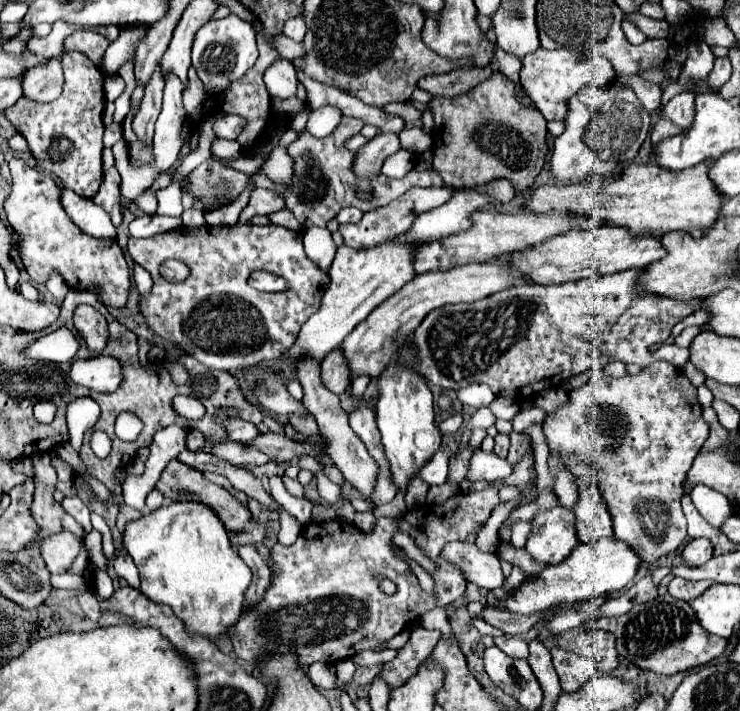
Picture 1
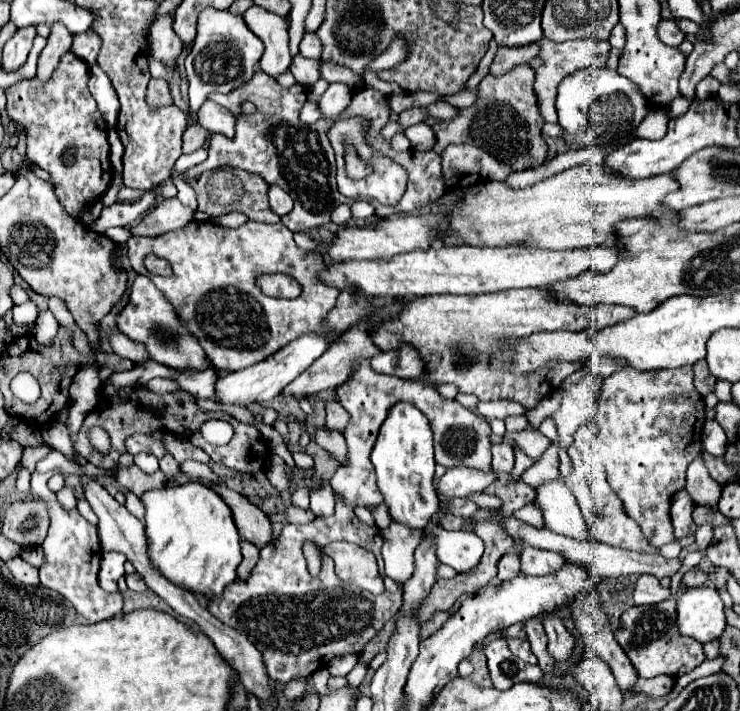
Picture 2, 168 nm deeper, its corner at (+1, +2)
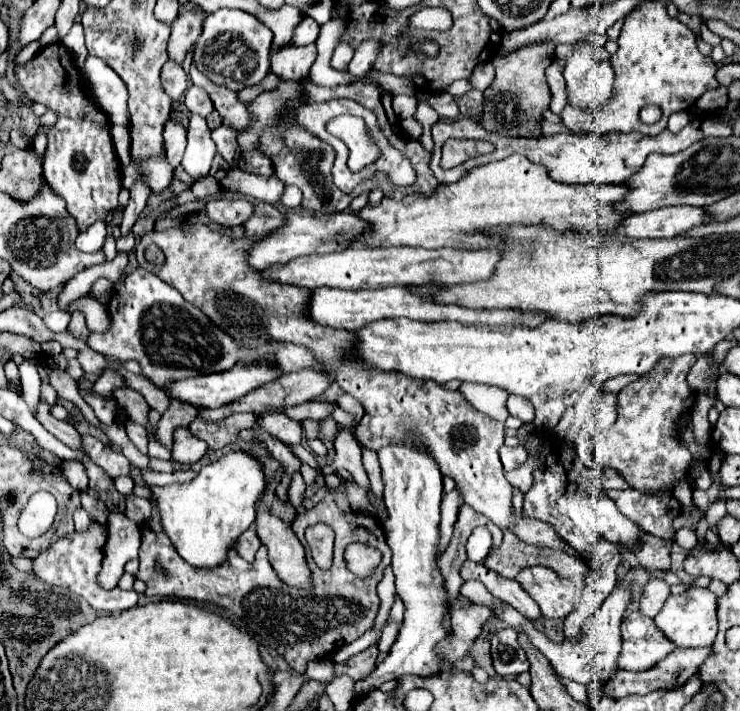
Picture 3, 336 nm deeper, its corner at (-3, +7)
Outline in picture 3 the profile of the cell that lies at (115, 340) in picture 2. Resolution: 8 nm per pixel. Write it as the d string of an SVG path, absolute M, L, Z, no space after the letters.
M82 297L74 303L68 305L68 311L80 311L86 317L86 325L90 331L106 331L106 327L110 327L110 317L106 315L106 305L102 305L100 301L92 299L92 297Z

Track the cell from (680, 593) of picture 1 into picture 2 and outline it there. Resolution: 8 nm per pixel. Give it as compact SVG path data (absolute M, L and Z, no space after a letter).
M692 568L682 576L682 584L686 588L696 588L696 586L704 586L708 582L708 572L700 570L700 568Z

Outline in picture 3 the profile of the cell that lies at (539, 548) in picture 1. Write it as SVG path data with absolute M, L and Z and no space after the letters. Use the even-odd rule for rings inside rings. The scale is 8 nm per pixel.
M524 567L516 581L540 605L542 615L548 619L564 619L574 609L578 591L572 581L562 579L550 567ZM564 615L564 617L562 617Z

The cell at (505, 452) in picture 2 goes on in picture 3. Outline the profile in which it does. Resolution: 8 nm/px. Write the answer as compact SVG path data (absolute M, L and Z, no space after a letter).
M516 445L516 447L502 447L500 449L500 459L502 459L502 465L504 465L504 471L512 471L516 469L518 465L526 463L528 459L528 453L522 445Z

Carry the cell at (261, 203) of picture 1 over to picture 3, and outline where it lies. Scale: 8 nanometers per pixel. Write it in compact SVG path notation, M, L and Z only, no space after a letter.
M288 185L280 201L282 201L284 207L288 207L288 209L296 209L296 207L300 205L300 201L302 201L302 191L300 191L298 187L290 187L290 185Z

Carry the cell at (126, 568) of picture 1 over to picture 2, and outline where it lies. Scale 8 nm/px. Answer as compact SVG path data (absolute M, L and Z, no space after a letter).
M120 552L102 554L98 582L103 590L108 593L118 591L118 578L124 576L124 562L126 562L126 556L122 556Z

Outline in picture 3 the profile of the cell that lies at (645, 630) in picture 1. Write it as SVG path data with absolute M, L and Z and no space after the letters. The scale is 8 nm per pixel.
M632 611L622 621L622 651L618 657L618 667L628 671L646 671L646 667L652 667L658 663L658 659L664 659L670 651L676 647L654 627L654 621L650 617L644 617L640 611Z

